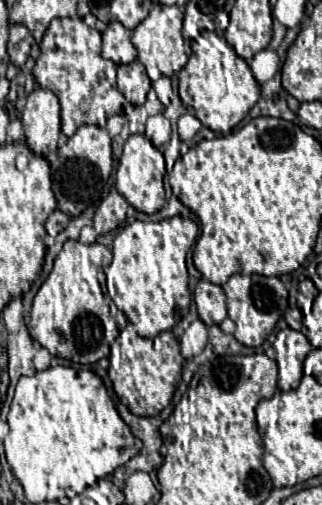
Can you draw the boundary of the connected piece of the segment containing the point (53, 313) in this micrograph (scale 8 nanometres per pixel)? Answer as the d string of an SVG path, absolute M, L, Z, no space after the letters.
M68 239L54 259L48 279L38 289L30 313L30 337L46 347L54 357L72 363L98 363L110 355L110 345L118 337L116 327L118 308L106 295L104 269L112 261L112 251L100 243L84 245Z

